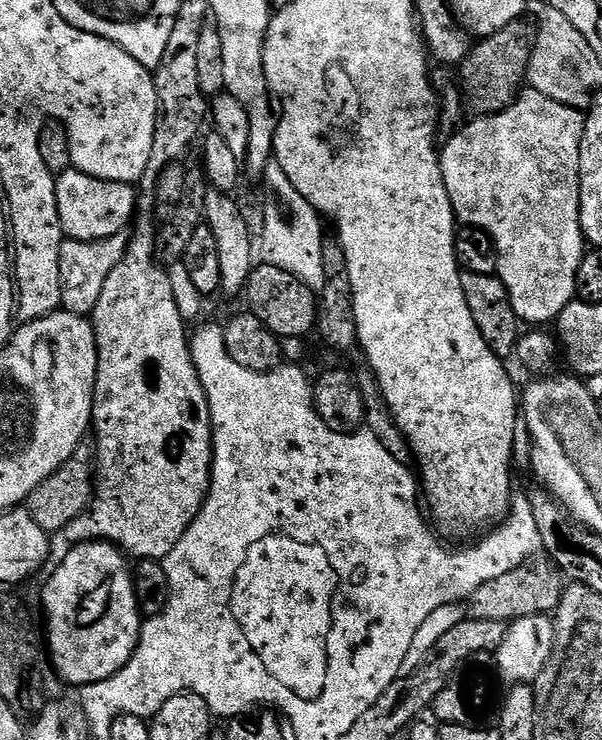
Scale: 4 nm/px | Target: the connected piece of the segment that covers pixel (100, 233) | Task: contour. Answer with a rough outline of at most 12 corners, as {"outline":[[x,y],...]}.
{"outline":[[70,167],[56,176],[70,240],[125,231],[138,212],[131,184]]}

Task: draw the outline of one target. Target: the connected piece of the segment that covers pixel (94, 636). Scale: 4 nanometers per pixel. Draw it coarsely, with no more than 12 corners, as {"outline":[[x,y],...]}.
{"outline":[[72,544],[44,588],[66,683],[118,674],[142,617],[125,553]]}

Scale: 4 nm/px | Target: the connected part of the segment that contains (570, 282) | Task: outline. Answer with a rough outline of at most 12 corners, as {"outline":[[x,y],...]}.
{"outline":[[528,88],[440,152],[528,326],[576,296],[585,113]]}

